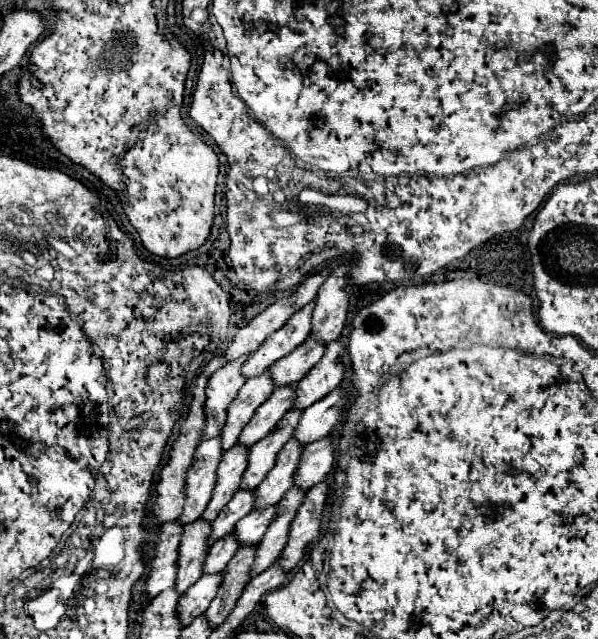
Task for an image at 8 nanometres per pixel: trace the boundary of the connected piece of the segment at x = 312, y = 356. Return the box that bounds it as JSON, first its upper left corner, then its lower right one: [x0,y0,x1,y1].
[272,334,326,386]

